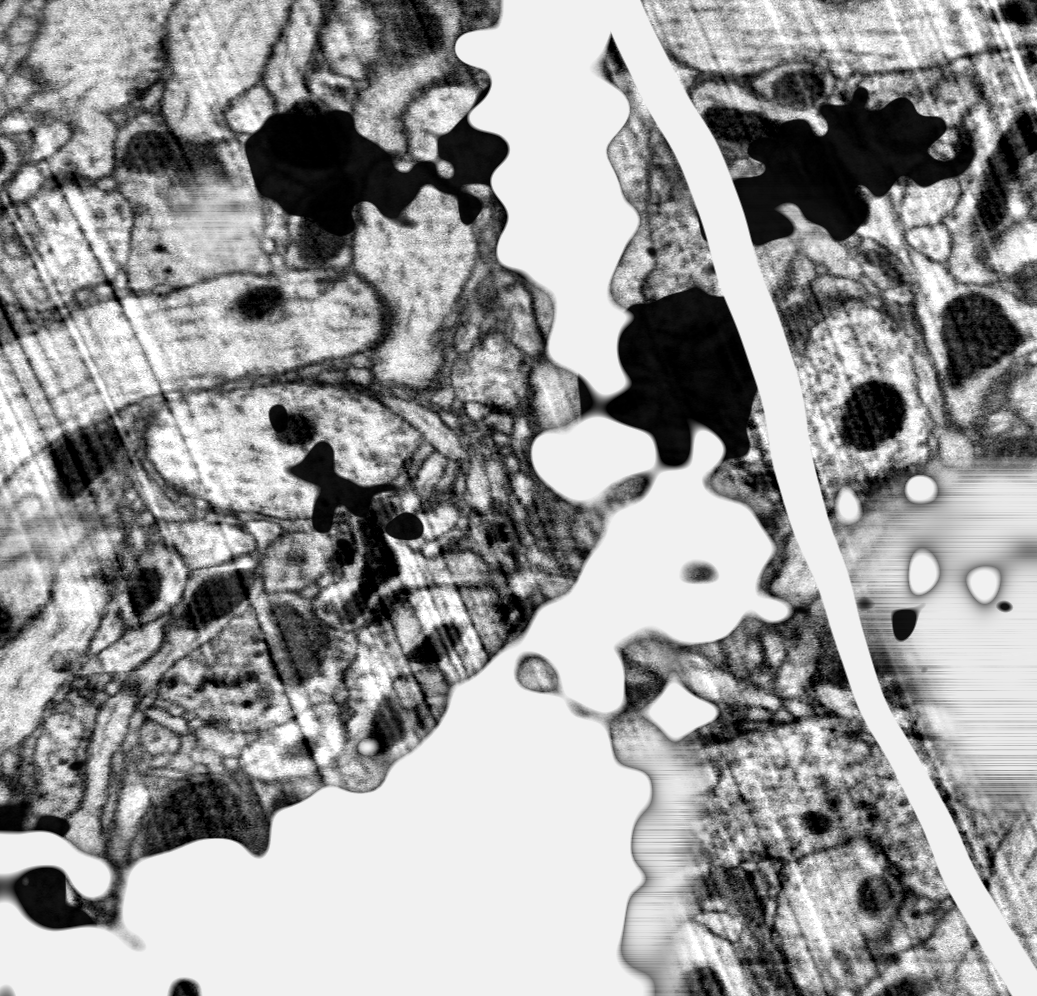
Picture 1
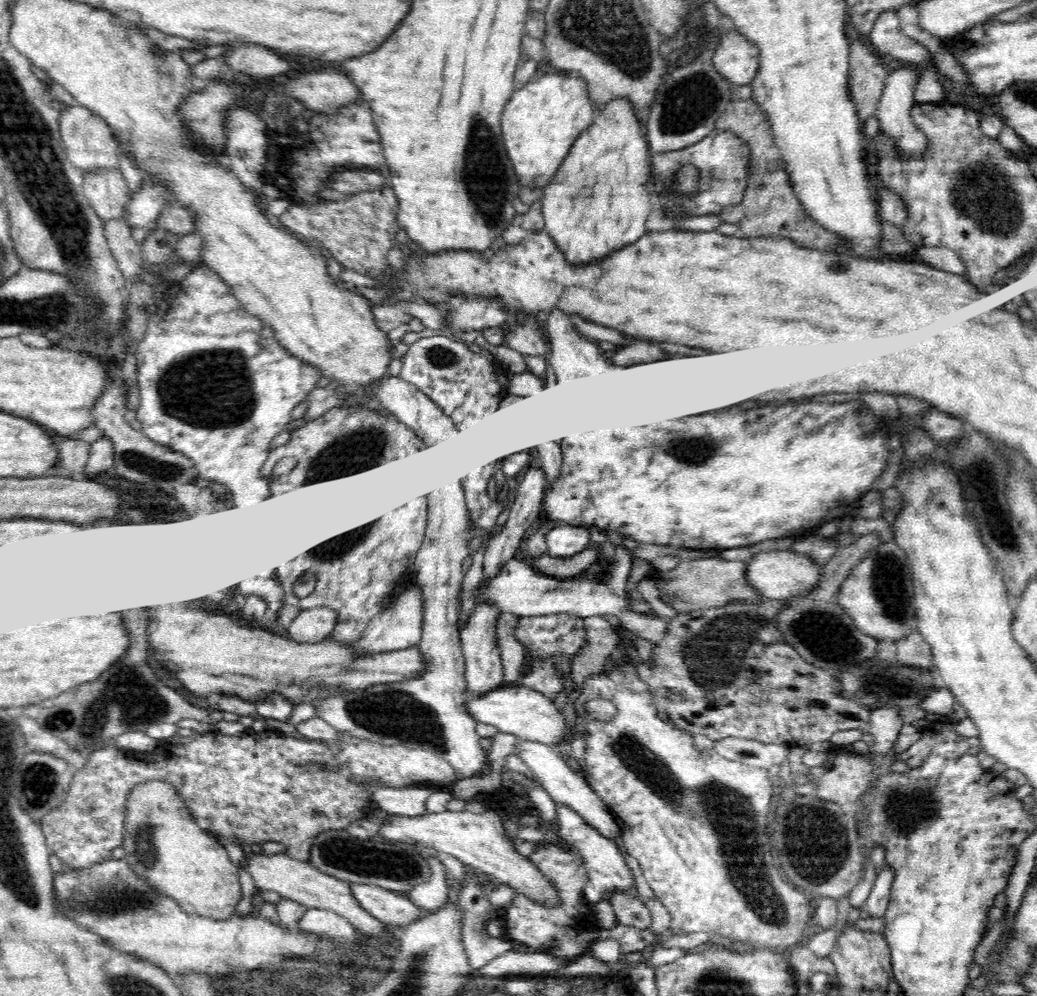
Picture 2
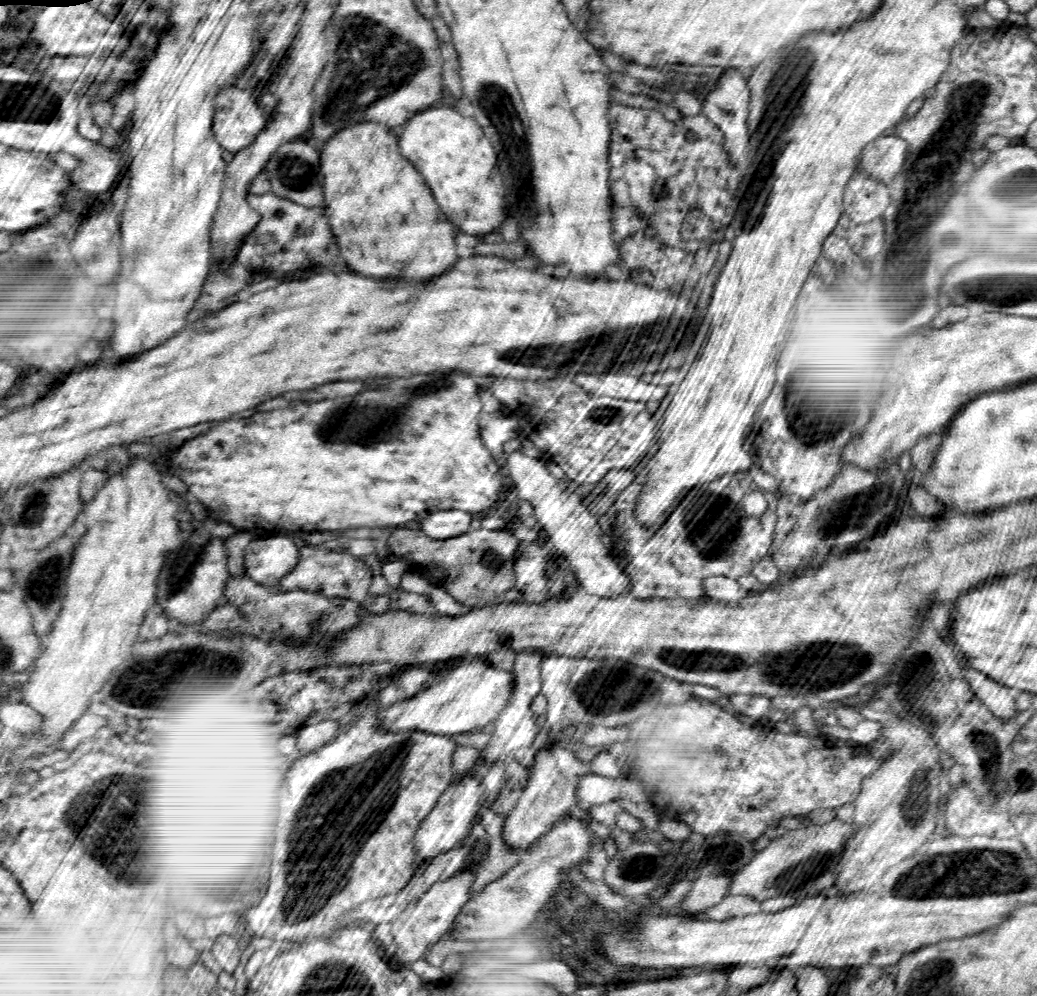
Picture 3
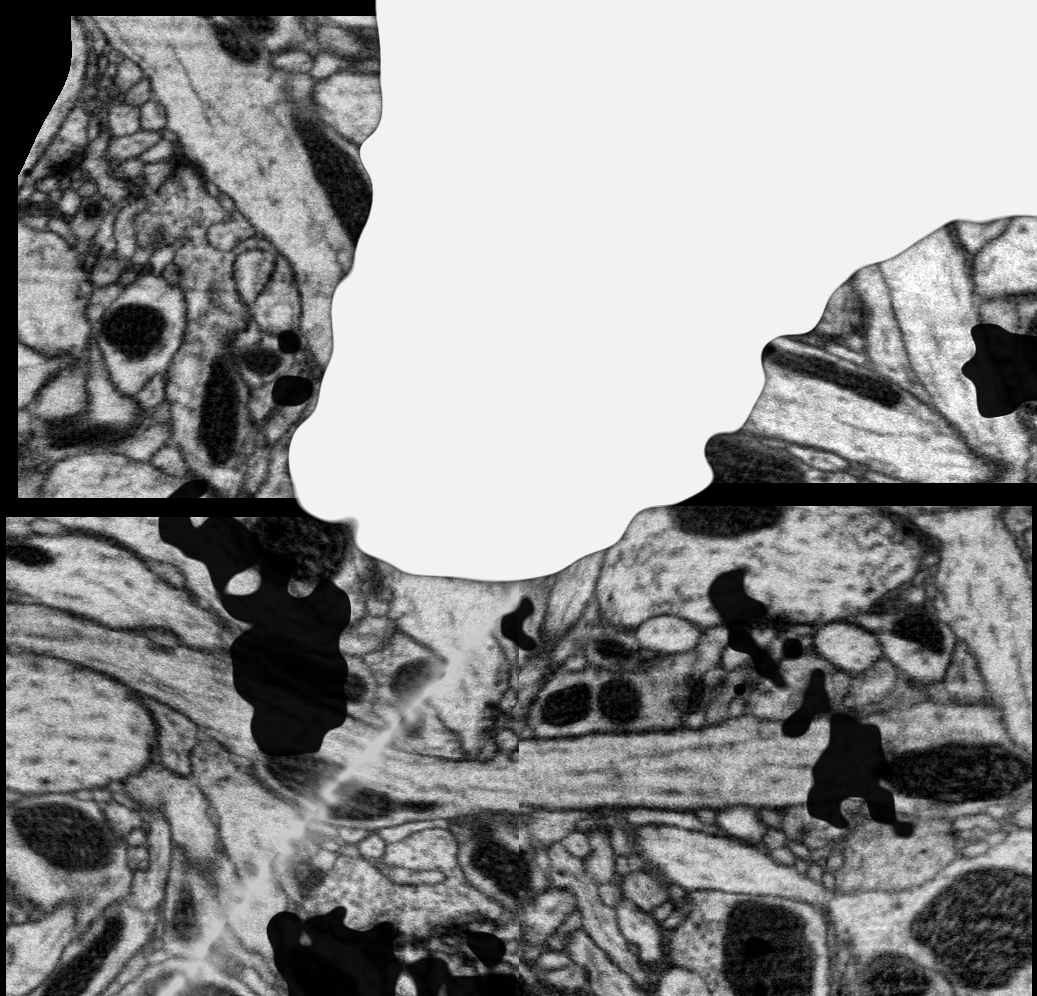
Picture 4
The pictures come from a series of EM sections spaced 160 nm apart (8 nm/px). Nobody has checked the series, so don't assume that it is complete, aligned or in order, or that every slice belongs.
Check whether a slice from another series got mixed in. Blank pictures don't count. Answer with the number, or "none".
none

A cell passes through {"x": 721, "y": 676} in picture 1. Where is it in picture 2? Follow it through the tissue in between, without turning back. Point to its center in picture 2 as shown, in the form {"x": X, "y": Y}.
{"x": 401, "y": 624}

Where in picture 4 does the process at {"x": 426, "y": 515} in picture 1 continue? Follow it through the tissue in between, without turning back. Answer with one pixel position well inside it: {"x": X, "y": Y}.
{"x": 669, "y": 635}

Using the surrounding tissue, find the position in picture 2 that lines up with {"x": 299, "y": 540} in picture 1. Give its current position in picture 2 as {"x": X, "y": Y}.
{"x": 698, "y": 566}

